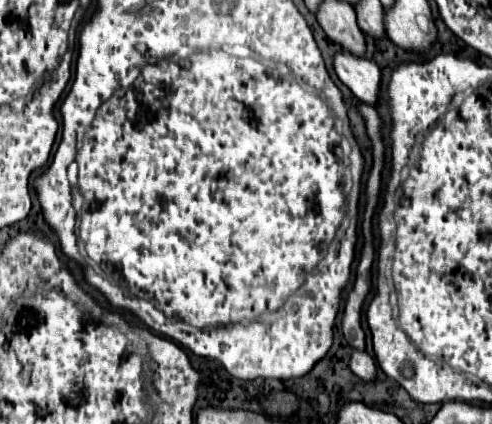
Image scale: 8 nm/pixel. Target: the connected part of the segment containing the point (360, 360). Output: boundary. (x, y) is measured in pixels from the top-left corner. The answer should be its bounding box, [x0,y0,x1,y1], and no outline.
[349,351,377,381]

